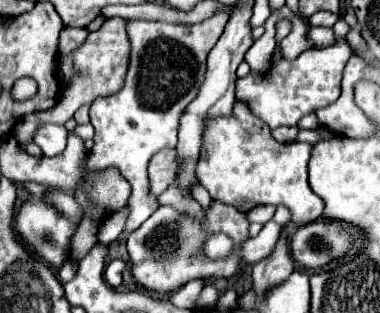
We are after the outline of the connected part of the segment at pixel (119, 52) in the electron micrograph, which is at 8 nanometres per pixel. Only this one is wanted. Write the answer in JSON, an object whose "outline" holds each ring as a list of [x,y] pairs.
{"outline":[[[108,18],[100,30],[90,32],[90,36],[86,38],[86,42],[76,48],[72,52],[74,58],[74,66],[76,66],[76,76],[72,78],[68,90],[64,90],[62,100],[46,110],[46,112],[36,112],[30,118],[24,116],[18,124],[16,124],[16,140],[20,144],[28,144],[32,142],[36,130],[40,128],[42,122],[52,122],[52,124],[64,124],[68,122],[74,112],[84,106],[84,104],[92,104],[98,96],[110,96],[116,94],[116,90],[120,90],[124,86],[124,78],[128,72],[128,54],[130,54],[130,46],[128,46],[128,32],[126,32],[126,18]]]}

